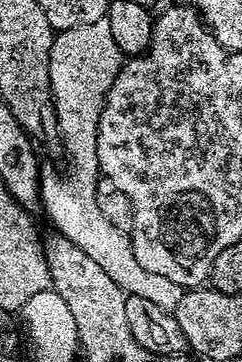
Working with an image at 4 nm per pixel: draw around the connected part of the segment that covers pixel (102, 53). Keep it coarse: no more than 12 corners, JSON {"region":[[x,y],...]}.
{"region":[[107,18],[58,32],[51,91],[71,176],[41,207],[127,295],[175,312],[185,289],[137,261],[97,209],[97,131],[121,52]]}

